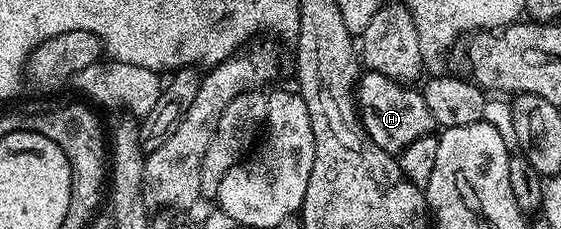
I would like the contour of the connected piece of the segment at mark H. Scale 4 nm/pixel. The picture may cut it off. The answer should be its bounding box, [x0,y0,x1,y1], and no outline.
[354,70,433,156]

